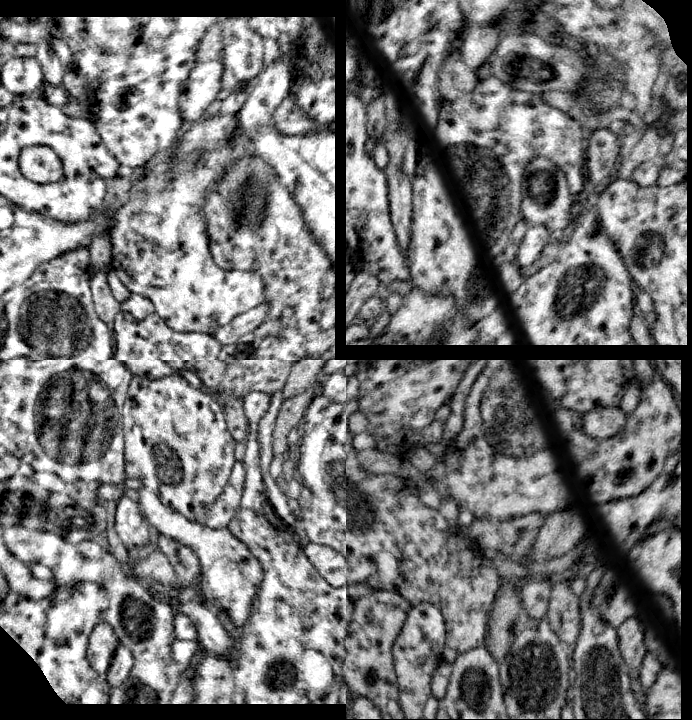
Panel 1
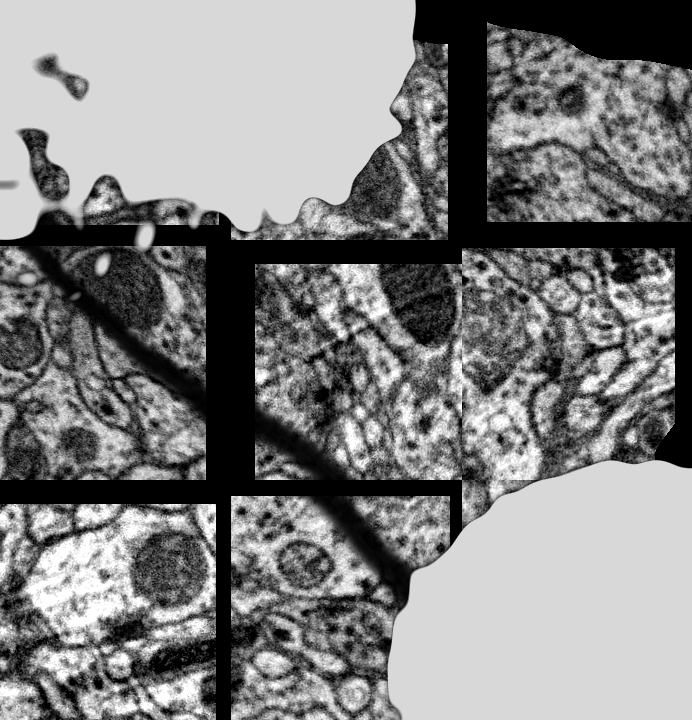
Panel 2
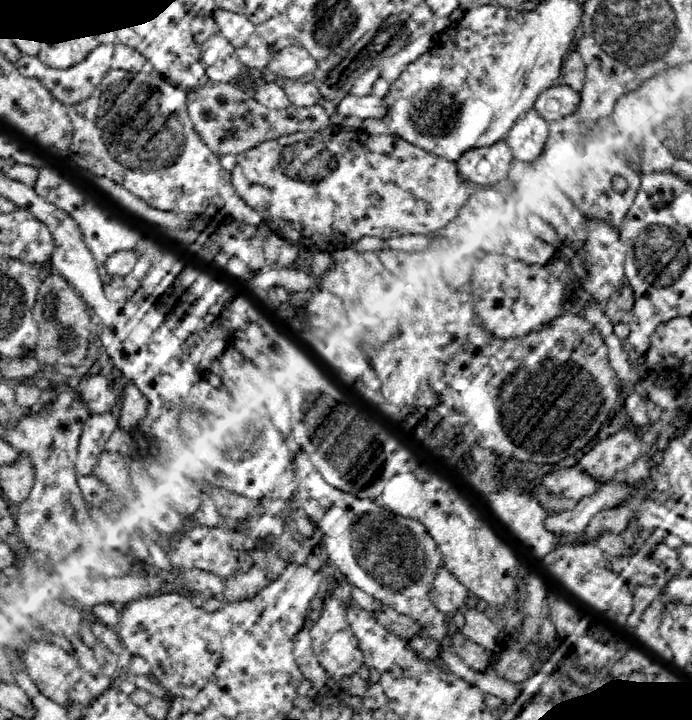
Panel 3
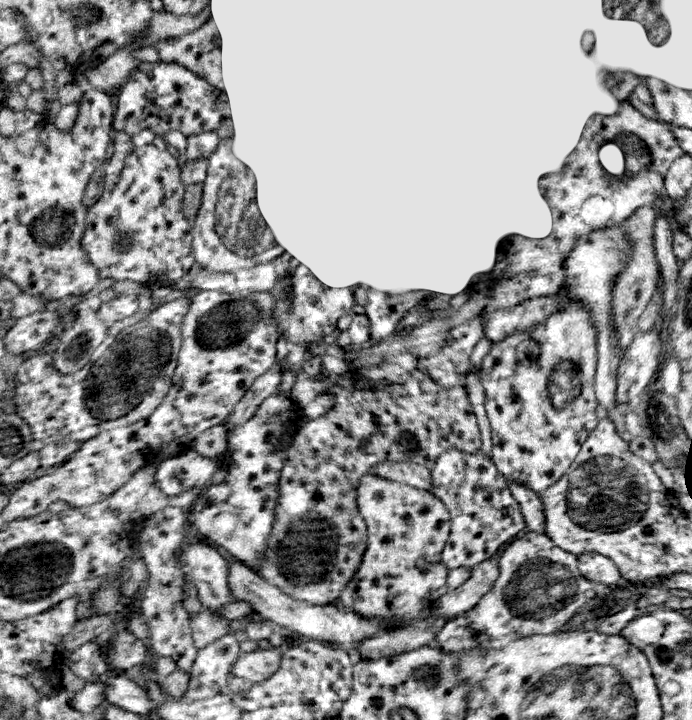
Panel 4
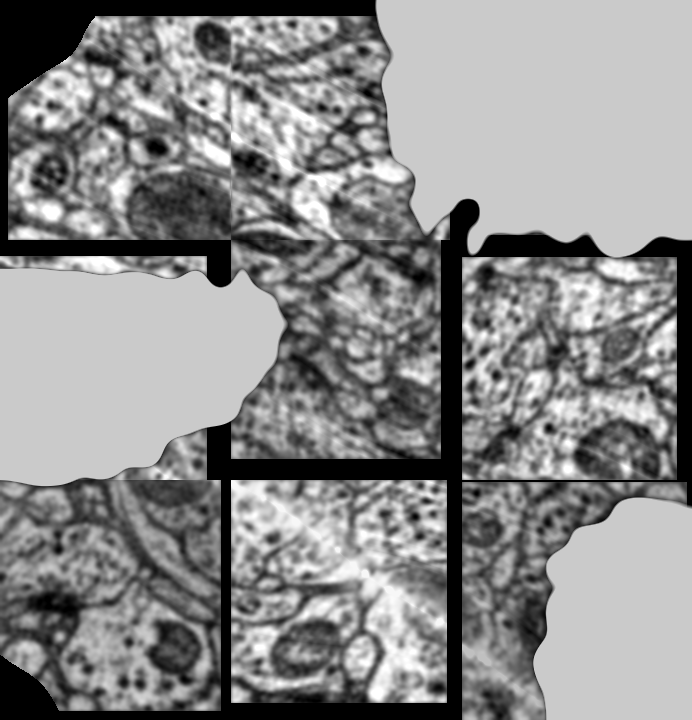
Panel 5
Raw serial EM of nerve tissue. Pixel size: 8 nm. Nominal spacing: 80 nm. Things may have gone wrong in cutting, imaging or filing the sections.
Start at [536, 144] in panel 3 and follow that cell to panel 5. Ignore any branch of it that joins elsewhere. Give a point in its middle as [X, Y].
[362, 658]

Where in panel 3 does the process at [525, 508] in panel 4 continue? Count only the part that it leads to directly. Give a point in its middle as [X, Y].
[476, 165]

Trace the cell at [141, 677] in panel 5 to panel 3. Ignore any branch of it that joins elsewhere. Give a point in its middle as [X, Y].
[685, 255]

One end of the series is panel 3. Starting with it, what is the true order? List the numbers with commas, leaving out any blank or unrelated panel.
3, 2, 5, 4, 1

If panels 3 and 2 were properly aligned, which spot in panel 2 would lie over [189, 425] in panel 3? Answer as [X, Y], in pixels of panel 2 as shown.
[495, 360]

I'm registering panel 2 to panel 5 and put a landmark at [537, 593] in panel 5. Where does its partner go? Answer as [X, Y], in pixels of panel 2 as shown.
[258, 635]

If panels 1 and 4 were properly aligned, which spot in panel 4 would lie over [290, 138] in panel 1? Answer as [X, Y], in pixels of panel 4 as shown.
[244, 561]

